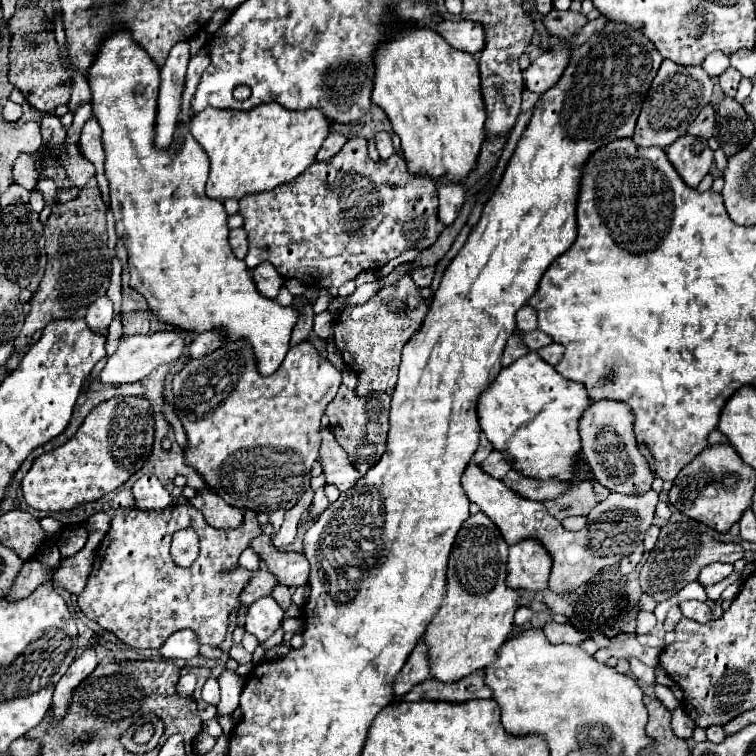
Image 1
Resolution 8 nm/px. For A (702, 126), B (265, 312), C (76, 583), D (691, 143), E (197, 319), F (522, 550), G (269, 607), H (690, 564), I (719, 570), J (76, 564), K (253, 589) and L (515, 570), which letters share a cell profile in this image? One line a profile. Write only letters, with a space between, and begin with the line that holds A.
A
B E
C J
D
F L
G
H
I
K

